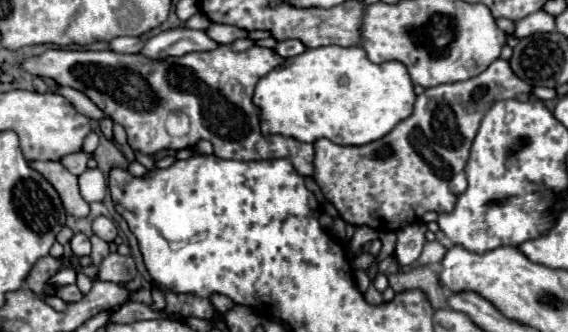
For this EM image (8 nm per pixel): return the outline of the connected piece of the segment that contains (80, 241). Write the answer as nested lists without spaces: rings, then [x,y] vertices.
[[[81,232],[73,234],[73,238],[71,238],[71,250],[79,258],[81,256],[89,256],[91,254],[91,242],[89,242],[89,238],[85,234],[81,234]]]

